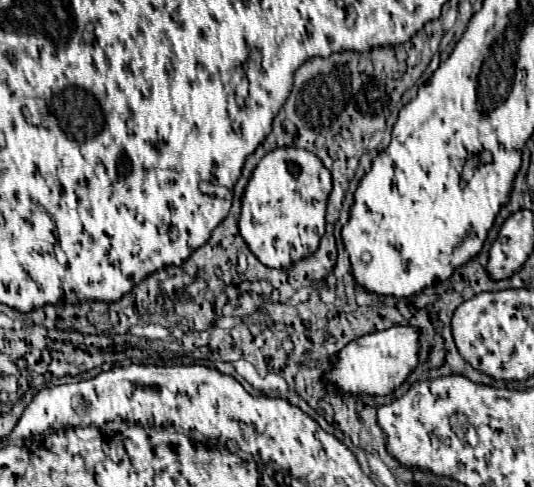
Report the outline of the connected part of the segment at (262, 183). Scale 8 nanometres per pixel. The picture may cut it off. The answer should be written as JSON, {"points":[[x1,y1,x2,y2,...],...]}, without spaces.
{"points":[[297,147,269,151,255,167,241,197,239,231,243,241,251,253,271,269,287,269,299,259,313,255,325,233,325,207,329,193,331,173,316,155]]}

